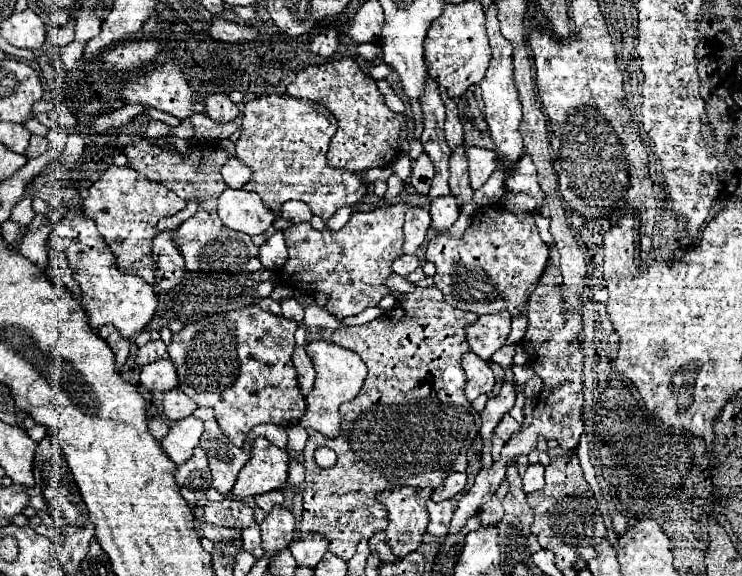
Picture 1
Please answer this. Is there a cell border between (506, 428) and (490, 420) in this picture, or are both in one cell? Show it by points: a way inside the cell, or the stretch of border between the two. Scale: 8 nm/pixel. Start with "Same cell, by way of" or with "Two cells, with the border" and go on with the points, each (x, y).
Two cells, with the border (494, 461), (492, 455), (490, 455), (490, 439), (492, 438), (493, 430), (501, 421), (501, 418), (509, 413)

